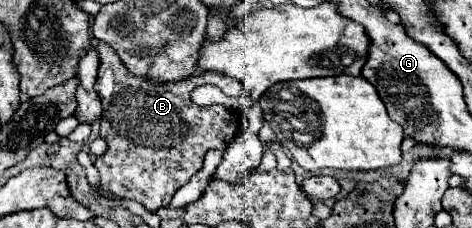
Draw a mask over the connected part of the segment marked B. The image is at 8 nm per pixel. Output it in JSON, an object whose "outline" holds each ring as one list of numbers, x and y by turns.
{"outline":[[94,39,94,47,102,61,96,79,96,93,104,109,100,137,108,143,106,153,94,161,100,173,100,189,118,199,138,201,148,211,166,207,172,195,202,169,204,155,210,149,224,151,246,129,246,121,240,121,239,114,224,105,196,105,190,99,192,89,212,83,226,95,244,95,244,87,240,81,216,73,170,83,152,83,128,73,110,45]]}

